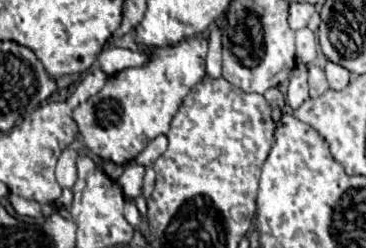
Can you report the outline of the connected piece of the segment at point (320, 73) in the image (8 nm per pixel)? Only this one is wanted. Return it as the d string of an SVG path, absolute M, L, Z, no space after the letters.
M309 67L309 95L311 97L319 97L329 89L327 79L325 79L325 71L319 67Z

